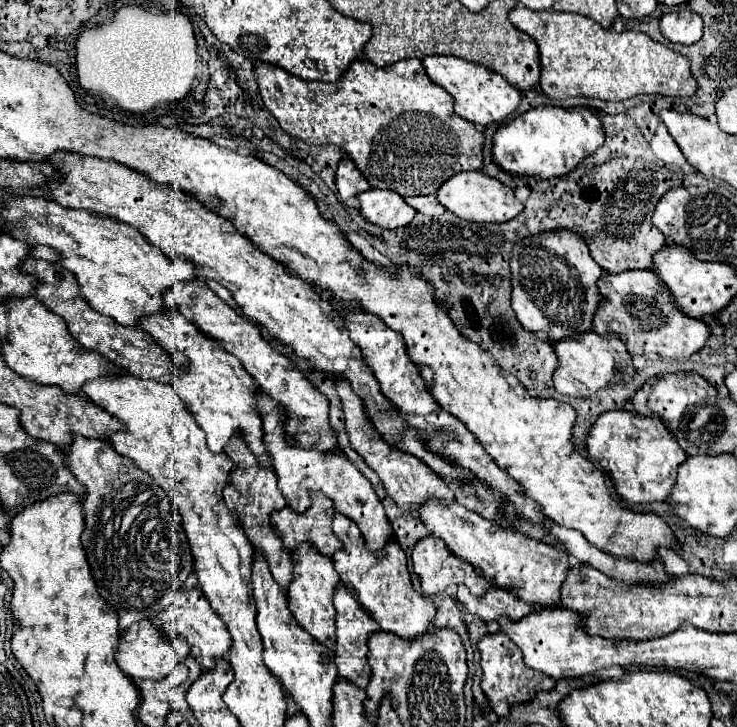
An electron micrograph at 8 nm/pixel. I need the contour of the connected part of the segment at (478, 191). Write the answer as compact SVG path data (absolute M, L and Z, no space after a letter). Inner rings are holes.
M481 171L457 173L447 179L437 191L437 201L457 217L477 223L505 223L523 211L523 203L515 199L513 189Z

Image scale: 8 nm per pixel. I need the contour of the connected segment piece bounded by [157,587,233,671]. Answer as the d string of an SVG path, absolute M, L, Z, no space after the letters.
M181 587L177 591L177 599L165 611L161 611L157 615L157 621L167 637L185 639L191 645L191 653L197 659L197 663L207 671L213 669L215 659L227 655L233 645L233 639L231 639L225 623L221 623L221 619L217 619L217 613L209 607L209 601L205 599L205 595L201 595L199 587Z

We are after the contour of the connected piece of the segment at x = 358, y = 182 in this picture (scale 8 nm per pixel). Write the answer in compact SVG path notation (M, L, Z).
M343 157L337 169L337 189L343 201L347 201L349 197L355 197L361 191L369 191L371 185L365 181L365 177L359 173L359 169L355 167L355 163L349 157Z

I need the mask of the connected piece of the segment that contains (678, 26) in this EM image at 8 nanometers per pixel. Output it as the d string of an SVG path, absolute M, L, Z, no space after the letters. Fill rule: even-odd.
M685 7L665 13L659 21L659 29L671 43L693 45L703 35L703 21L695 11Z

